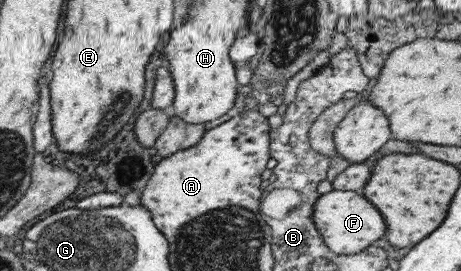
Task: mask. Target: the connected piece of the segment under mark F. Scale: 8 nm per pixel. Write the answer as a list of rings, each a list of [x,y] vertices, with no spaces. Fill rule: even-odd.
[[[332,189],[317,198],[311,220],[331,252],[356,254],[369,245],[375,245],[377,239],[383,237],[385,233],[383,217],[363,195],[357,195],[353,191]]]

